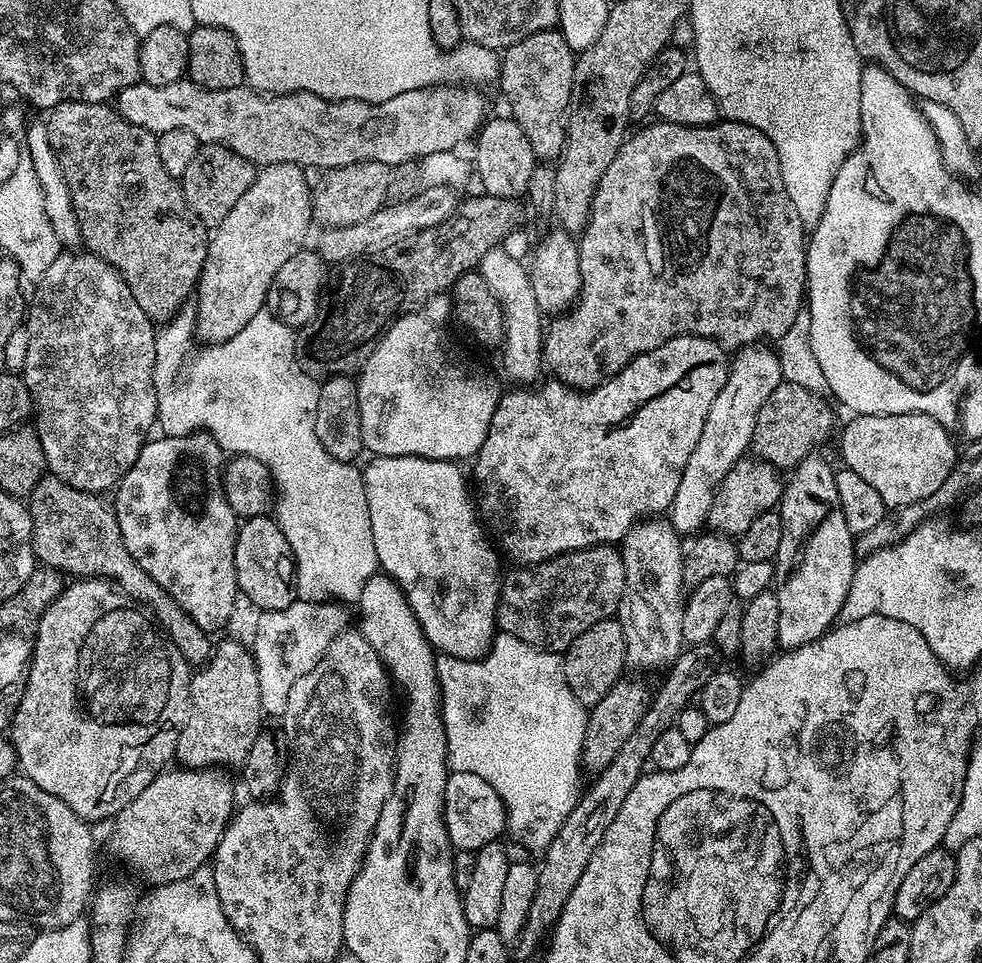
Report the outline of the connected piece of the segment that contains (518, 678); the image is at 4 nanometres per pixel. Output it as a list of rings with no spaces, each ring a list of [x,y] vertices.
[[[500,632],[492,637],[492,646],[485,656],[478,660],[463,660],[453,656],[437,655],[436,673],[440,683],[440,713],[446,730],[446,746],[448,747],[448,766],[452,772],[465,772],[466,774],[478,774],[482,782],[490,782],[504,803],[504,819],[506,821],[506,832],[513,836],[528,852],[543,854],[554,842],[562,822],[574,810],[582,795],[580,788],[580,772],[582,773],[582,757],[584,754],[584,739],[586,738],[586,726],[588,725],[589,709],[578,698],[574,698],[574,690],[566,682],[563,659],[555,652],[543,652],[540,648],[530,646],[522,642],[522,638],[514,638],[514,634]]]

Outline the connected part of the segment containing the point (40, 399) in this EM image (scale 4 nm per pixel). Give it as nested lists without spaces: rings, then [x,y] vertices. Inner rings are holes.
[[[64,250],[54,262],[50,262],[50,270],[35,281],[36,293],[30,296],[26,308],[26,327],[30,334],[30,346],[26,349],[26,366],[23,370],[24,381],[32,395],[34,409],[34,427],[42,442],[42,454],[46,454],[48,472],[57,476],[62,483],[68,483],[80,491],[104,494],[104,491],[115,489],[120,480],[128,473],[130,466],[138,458],[140,449],[146,443],[147,434],[157,423],[156,391],[154,390],[154,354],[156,353],[156,333],[154,321],[142,314],[142,306],[134,302],[134,294],[130,294],[130,286],[122,278],[122,274],[114,266],[110,266],[100,256],[94,256],[81,250],[75,256],[75,251]]]

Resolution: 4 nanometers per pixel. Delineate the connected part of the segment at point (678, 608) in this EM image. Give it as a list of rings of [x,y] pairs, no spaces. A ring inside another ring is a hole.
[[[645,518],[626,533],[619,545],[624,560],[626,582],[620,599],[618,619],[626,638],[625,665],[648,674],[655,668],[667,669],[685,647],[682,614],[686,599],[684,553],[681,535],[667,518]]]

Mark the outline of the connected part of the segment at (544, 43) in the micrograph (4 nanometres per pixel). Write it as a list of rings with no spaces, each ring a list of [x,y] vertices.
[[[559,30],[530,34],[503,49],[498,87],[504,91],[511,119],[522,126],[534,154],[541,161],[555,161],[564,148],[564,126],[568,119],[575,65],[576,56]]]

